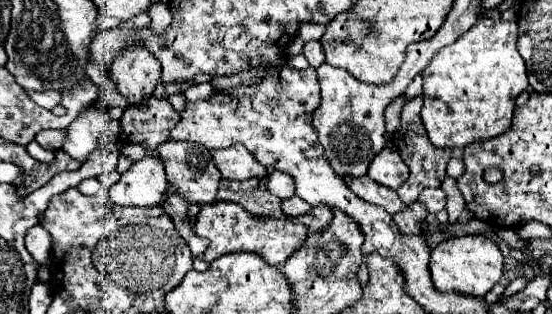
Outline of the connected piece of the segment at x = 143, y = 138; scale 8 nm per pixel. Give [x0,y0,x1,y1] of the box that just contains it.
[121,97,181,149]

